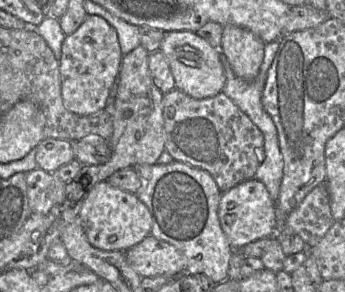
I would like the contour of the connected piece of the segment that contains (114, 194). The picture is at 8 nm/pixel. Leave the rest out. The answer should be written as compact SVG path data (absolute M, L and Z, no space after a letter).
M102 181L93 186L77 218L83 225L88 242L104 251L127 251L151 234L152 217L147 206L135 194Z

